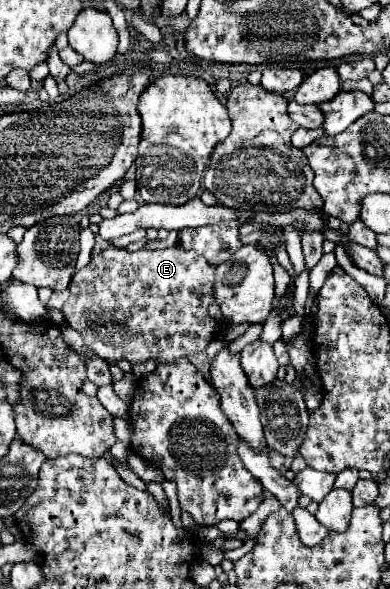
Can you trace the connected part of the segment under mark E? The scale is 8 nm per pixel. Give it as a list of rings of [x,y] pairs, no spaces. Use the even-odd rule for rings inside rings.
[[[180,245],[170,247],[170,249],[146,249],[146,247],[144,247],[144,249],[138,249],[138,251],[134,251],[134,253],[128,251],[128,249],[108,247],[108,249],[100,251],[100,253],[96,253],[84,269],[80,269],[80,271],[74,273],[74,279],[72,279],[72,283],[70,283],[70,297],[68,297],[68,301],[64,303],[62,313],[64,313],[66,321],[68,321],[68,325],[70,325],[72,329],[80,331],[82,337],[84,337],[84,341],[86,341],[90,347],[94,347],[94,351],[96,351],[100,357],[104,357],[106,361],[110,361],[110,363],[118,363],[120,359],[126,359],[126,361],[130,361],[132,365],[134,365],[134,363],[146,363],[146,361],[176,363],[176,359],[192,357],[194,353],[204,351],[204,349],[208,347],[208,343],[218,337],[218,333],[220,333],[220,329],[222,329],[224,319],[222,319],[222,315],[220,315],[220,305],[216,303],[216,299],[212,299],[214,269],[216,269],[216,267],[212,267],[202,255],[196,255],[194,251],[186,251],[186,249],[182,249]],[[106,315],[110,315],[112,321],[102,323],[102,319],[104,319]]]

